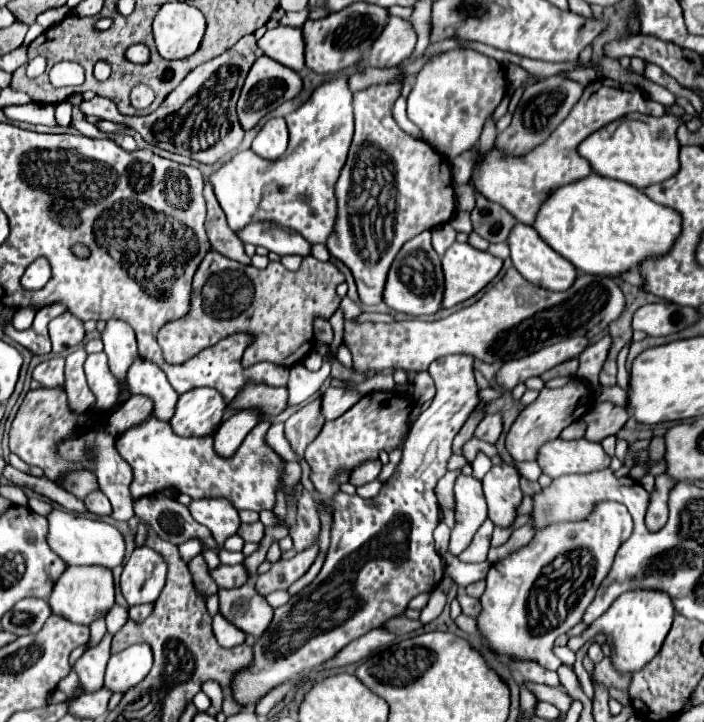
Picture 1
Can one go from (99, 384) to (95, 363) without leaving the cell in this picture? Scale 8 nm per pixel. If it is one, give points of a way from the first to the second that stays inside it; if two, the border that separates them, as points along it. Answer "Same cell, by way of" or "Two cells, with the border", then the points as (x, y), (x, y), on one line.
Same cell, by way of (96, 373)

